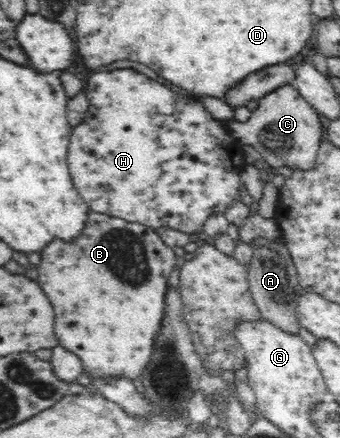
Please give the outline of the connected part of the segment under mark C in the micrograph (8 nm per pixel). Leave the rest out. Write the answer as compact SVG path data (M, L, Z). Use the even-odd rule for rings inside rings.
M292 85L277 87L258 100L259 106L252 111L246 122L235 119L224 121L226 127L242 145L252 145L262 157L261 165L277 169L288 166L293 170L310 170L316 163L317 151L322 141L322 124L318 112Z

